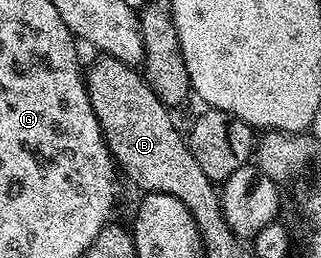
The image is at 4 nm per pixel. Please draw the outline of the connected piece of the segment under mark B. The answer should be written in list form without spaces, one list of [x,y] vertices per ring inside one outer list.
[[[107,55],[97,58],[98,60],[91,66],[90,72],[88,71],[85,77],[85,86],[90,96],[91,107],[94,108],[95,118],[99,121],[100,130],[103,132],[104,141],[119,171],[121,168],[127,178],[142,192],[172,195],[180,200],[193,216],[200,238],[207,239],[209,230],[215,224],[225,223],[225,216],[221,212],[219,191],[215,183],[210,181],[199,167],[194,154],[190,152],[187,139],[174,124],[171,116],[173,113],[164,105],[164,102],[158,100],[157,94],[149,88],[143,75],[135,67]]]

